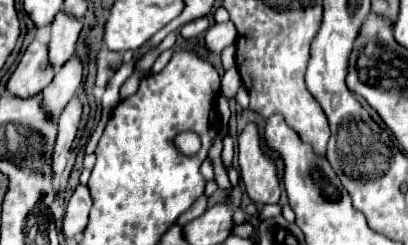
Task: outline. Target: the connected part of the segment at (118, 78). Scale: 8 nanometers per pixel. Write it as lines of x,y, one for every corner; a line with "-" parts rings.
130,63
122,65
122,67
116,71
116,75
110,79
110,83
108,83
108,87
106,87
104,95
102,95
102,105
104,105
104,107
112,107
112,105
116,105
116,103
120,101
118,89
120,89
120,85
126,81
126,77
128,77
130,73
132,73
132,65
130,65

